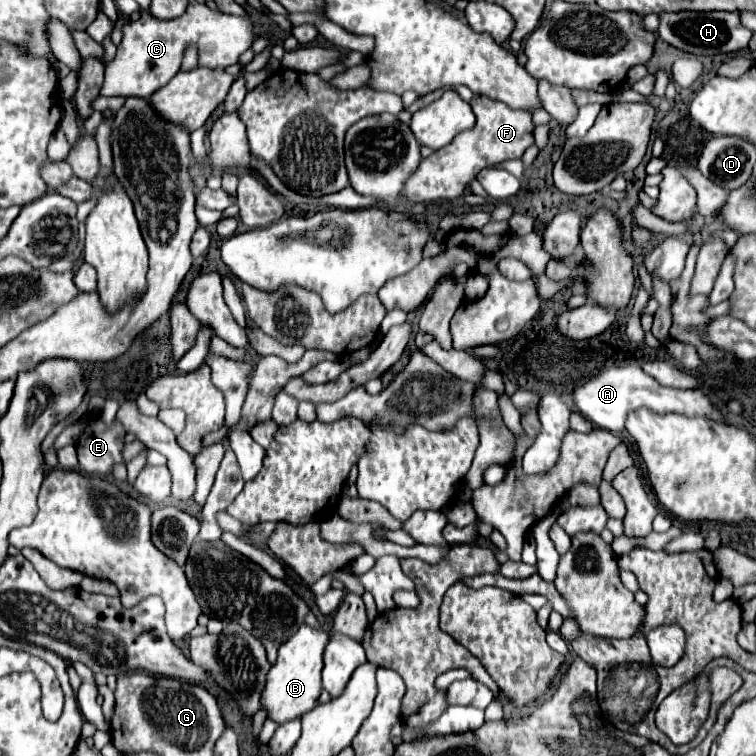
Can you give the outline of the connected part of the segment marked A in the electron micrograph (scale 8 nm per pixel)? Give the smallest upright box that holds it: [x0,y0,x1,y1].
[572,366,724,434]

